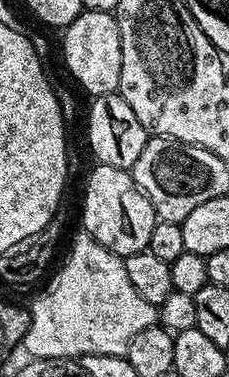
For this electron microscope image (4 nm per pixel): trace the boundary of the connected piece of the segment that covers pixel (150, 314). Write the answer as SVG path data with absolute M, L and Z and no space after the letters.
M91 235L75 237L58 275L53 275L50 284L28 303L30 328L21 342L27 356L71 361L83 355L125 356L132 337L159 322L159 308L144 301L128 281L123 256L113 255Z

